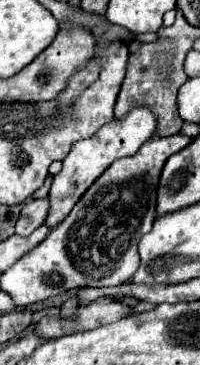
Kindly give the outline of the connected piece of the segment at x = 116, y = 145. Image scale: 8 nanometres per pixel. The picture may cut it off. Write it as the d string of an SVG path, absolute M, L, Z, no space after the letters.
M140 106L140 108L132 108L128 110L128 114L124 114L122 118L112 118L108 120L108 124L104 124L92 138L88 140L80 140L72 146L70 154L64 158L64 166L62 170L54 176L52 180L52 188L50 188L50 200L52 200L52 208L50 214L46 218L46 226L52 228L56 226L56 222L60 222L62 218L66 218L66 214L70 214L72 206L78 202L80 194L84 194L84 190L88 190L88 186L92 186L92 182L118 158L124 156L132 156L136 154L136 150L152 138L152 134L156 132L156 116L152 112L150 106Z

